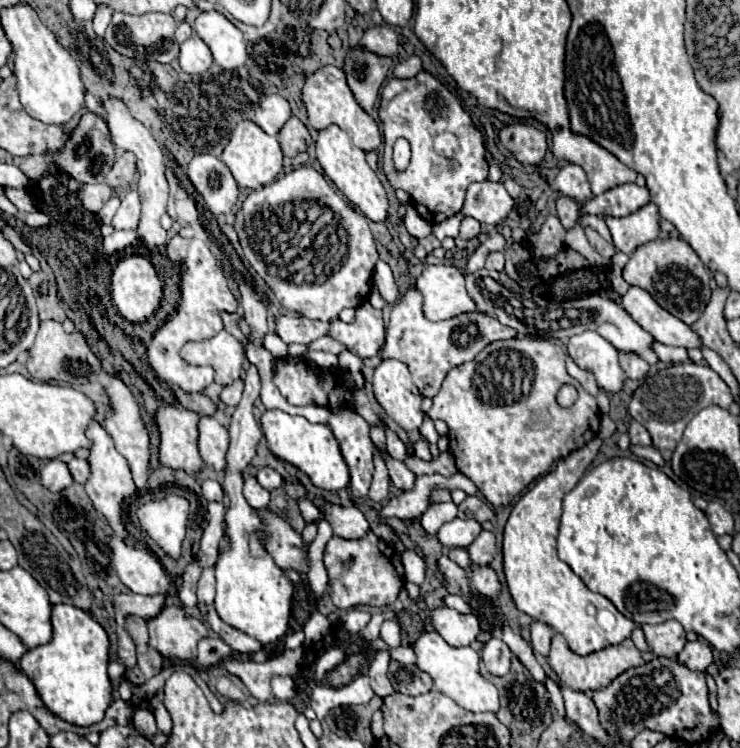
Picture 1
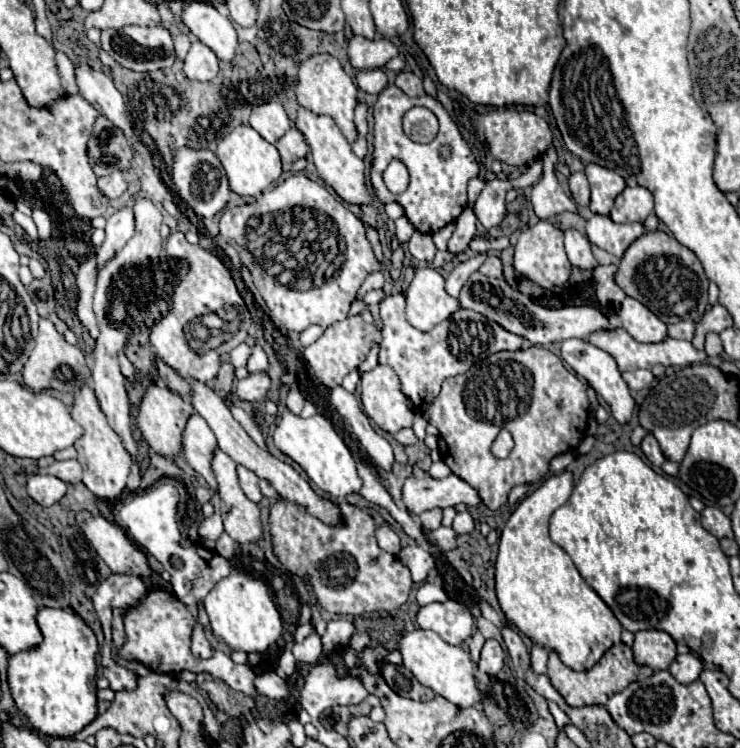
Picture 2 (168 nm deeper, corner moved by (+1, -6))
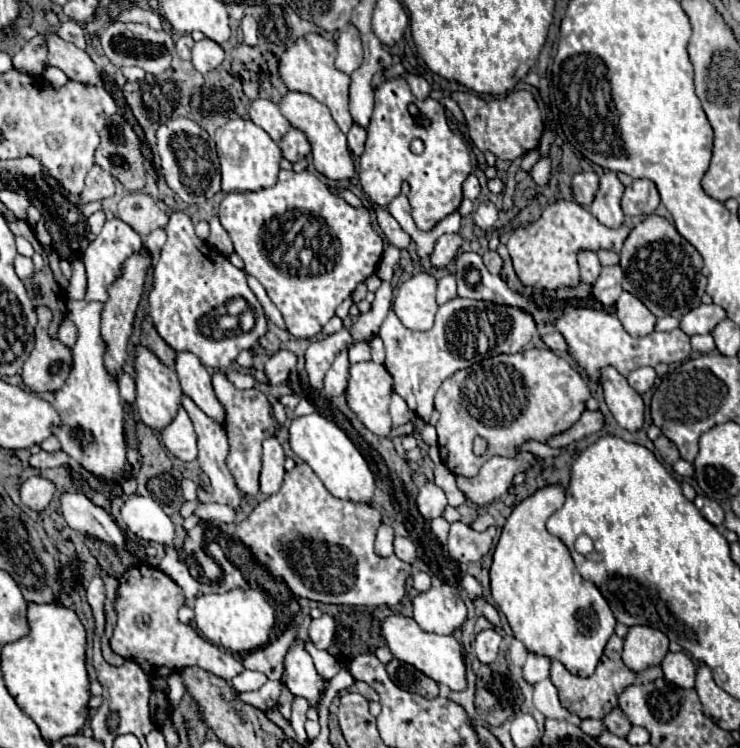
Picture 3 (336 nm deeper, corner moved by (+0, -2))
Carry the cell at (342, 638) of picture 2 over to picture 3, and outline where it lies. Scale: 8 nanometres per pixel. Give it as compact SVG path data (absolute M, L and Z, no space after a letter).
M322 614L320 618L316 618L316 620L310 622L310 628L308 628L308 636L310 638L308 640L318 650L328 650L334 644L336 630L338 630L338 624L334 622L334 618L328 616L328 614Z

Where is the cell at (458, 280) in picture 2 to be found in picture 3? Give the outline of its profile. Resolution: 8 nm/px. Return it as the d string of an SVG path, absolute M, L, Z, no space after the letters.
M452 274L444 276L438 280L438 290L436 290L436 302L444 304L456 296L456 280Z

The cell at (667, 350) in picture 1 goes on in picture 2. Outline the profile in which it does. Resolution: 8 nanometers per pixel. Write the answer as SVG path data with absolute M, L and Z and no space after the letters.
M623 328L611 330L611 332L595 332L587 338L591 344L595 344L597 348L605 350L607 354L611 354L619 366L621 372L625 370L637 370L637 368L651 368L655 364L663 364L663 366L691 366L695 362L705 362L707 354L699 352L691 346L691 342L687 340L675 340L675 338L667 338L665 342L659 344L641 344L637 340L633 340Z

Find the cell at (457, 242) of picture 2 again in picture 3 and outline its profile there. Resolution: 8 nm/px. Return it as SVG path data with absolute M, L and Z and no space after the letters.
M444 234L444 236L440 236L436 240L434 252L430 254L430 264L436 266L436 268L446 268L446 264L456 258L460 242L462 242L462 238L458 234Z

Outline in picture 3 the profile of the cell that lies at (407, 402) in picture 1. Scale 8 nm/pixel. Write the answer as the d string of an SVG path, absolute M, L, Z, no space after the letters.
M360 362L360 364L350 364L348 376L350 378L348 378L348 386L346 386L346 402L348 402L350 410L370 432L374 432L378 436L388 436L390 428L392 428L392 420L390 420L390 412L388 412L392 380L390 380L388 370L374 362Z

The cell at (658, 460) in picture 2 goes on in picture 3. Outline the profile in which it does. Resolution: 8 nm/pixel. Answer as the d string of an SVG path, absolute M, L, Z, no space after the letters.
M660 436L660 438L654 442L654 446L656 446L656 450L660 452L662 460L664 460L666 464L670 464L670 466L680 458L678 448L676 448L676 446L674 446L674 442L670 442L666 436Z

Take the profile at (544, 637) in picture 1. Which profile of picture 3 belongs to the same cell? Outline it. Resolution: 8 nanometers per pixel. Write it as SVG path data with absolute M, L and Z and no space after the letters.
M530 652L526 658L526 664L522 668L522 676L528 684L536 684L536 682L548 678L548 670L550 670L550 660Z

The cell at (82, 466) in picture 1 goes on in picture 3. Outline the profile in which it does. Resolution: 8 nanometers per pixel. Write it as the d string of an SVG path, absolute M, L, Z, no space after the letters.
M40 450L38 454L32 454L30 456L30 466L36 468L36 470L42 470L42 468L56 468L56 466L62 466L70 460L70 456L62 450L58 452L44 452Z

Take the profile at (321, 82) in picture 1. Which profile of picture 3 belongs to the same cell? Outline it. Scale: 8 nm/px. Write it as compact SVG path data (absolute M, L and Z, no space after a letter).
M306 34L306 38L298 38L294 46L286 48L278 60L278 72L288 90L294 92L306 92L314 96L318 102L326 104L332 118L340 126L342 132L348 132L352 128L352 116L348 110L348 86L350 86L350 76L336 70L334 66L336 60L336 44L322 38L320 34Z

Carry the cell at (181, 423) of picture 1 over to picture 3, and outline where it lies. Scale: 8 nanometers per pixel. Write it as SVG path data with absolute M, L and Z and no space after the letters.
M136 346L136 354L134 354L134 370L136 370L136 406L138 406L138 414L140 420L150 426L152 430L162 430L164 426L168 426L176 414L176 410L180 408L180 398L182 398L182 388L178 382L178 376L174 374L174 370L166 364L162 364L148 348L144 346Z

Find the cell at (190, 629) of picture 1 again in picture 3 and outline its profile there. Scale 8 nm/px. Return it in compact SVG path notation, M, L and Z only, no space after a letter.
M146 564L128 568L118 580L118 622L110 638L112 650L122 658L132 658L134 662L138 662L150 676L166 678L186 666L198 666L230 682L236 674L244 670L244 666L228 652L222 652L218 646L200 638L188 624L182 624L178 620L178 608L182 604L182 588L168 574Z

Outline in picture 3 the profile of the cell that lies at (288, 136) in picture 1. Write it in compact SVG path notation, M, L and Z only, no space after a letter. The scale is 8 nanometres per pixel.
M290 128L286 132L286 136L278 142L278 146L280 146L284 158L288 162L292 162L292 164L298 162L300 158L306 158L310 154L310 142L304 136L304 132L300 132L298 128Z

